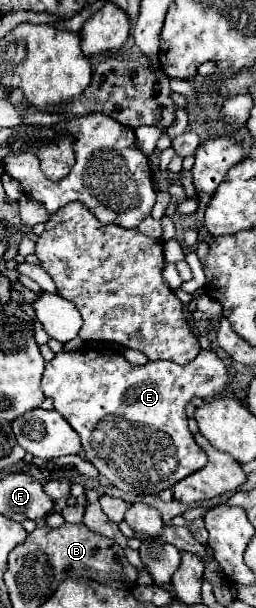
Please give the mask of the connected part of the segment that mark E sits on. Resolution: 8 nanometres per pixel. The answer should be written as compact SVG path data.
M211 348L201 350L197 358L185 366L169 360L135 366L127 362L123 354L111 350L77 350L59 352L51 362L45 364L41 390L47 398L53 398L55 410L81 436L85 456L99 470L99 474L109 478L119 490L131 494L159 494L161 490L173 488L175 482L187 478L207 464L205 452L191 436L186 406L195 396L213 398L223 394L227 384L227 368Z

